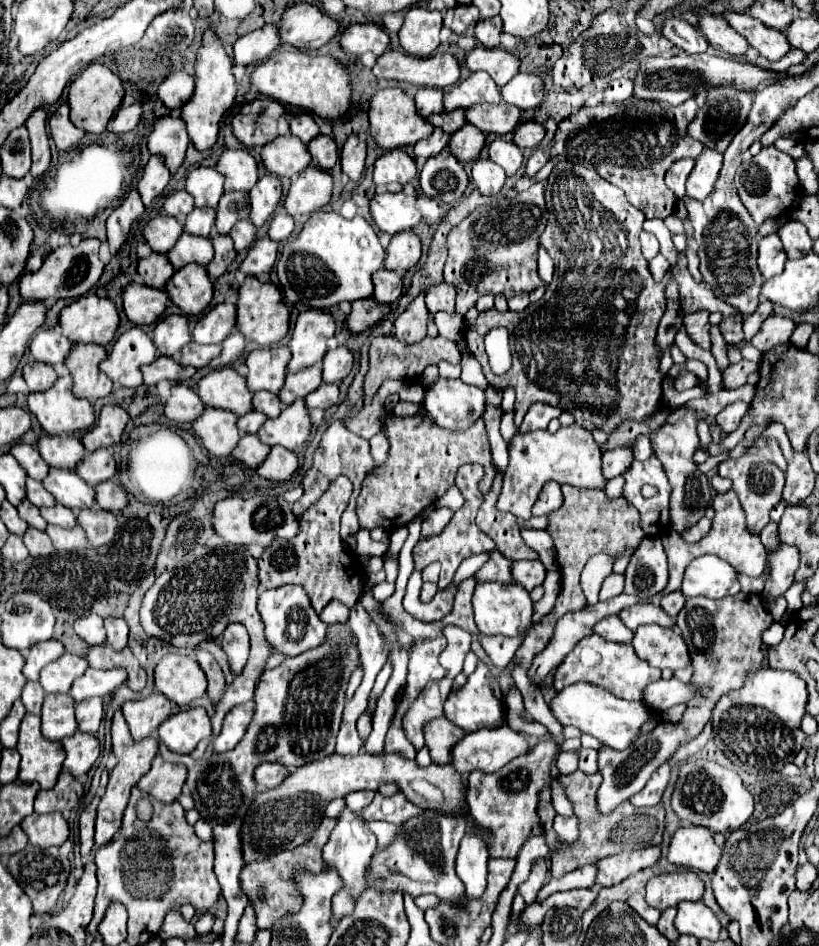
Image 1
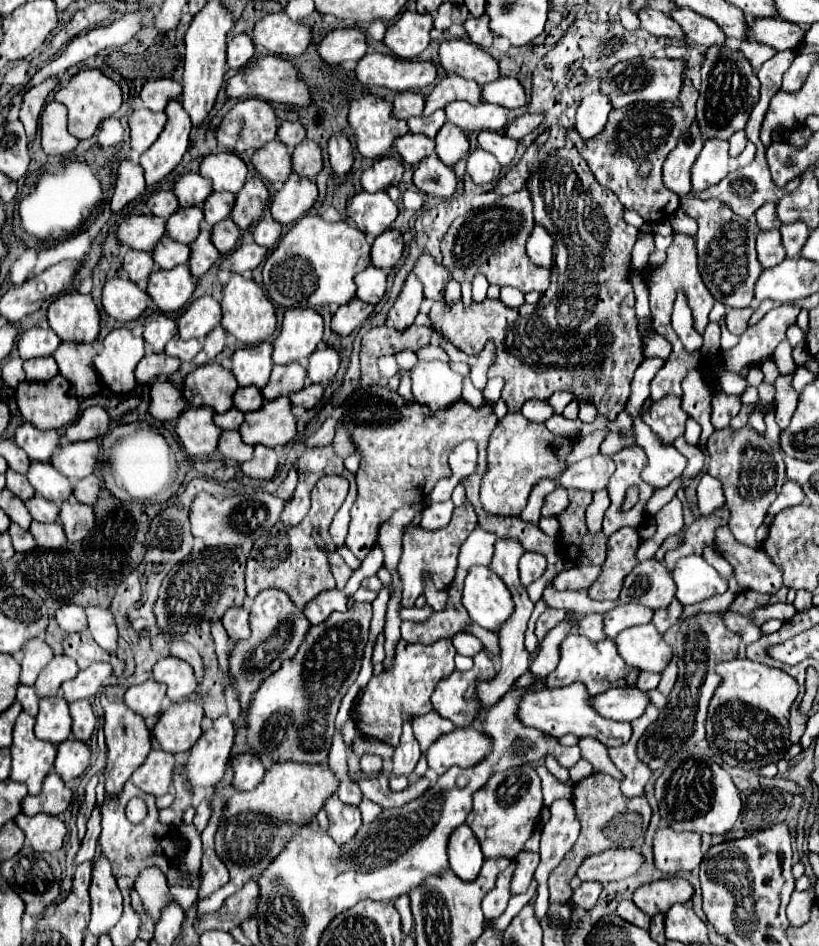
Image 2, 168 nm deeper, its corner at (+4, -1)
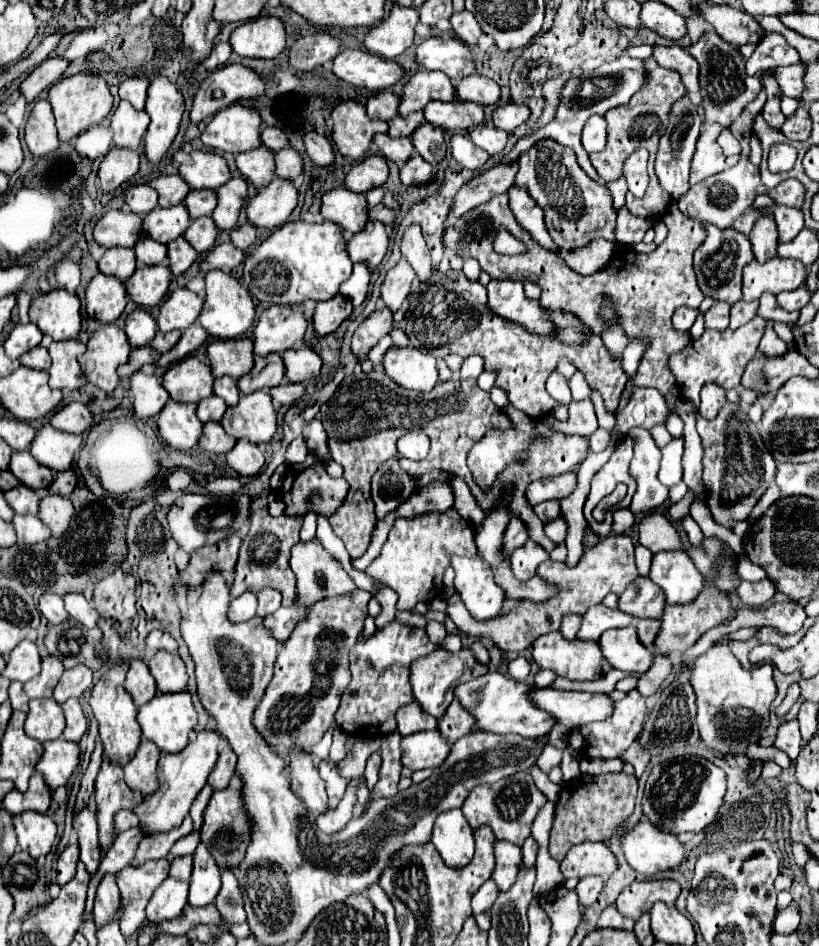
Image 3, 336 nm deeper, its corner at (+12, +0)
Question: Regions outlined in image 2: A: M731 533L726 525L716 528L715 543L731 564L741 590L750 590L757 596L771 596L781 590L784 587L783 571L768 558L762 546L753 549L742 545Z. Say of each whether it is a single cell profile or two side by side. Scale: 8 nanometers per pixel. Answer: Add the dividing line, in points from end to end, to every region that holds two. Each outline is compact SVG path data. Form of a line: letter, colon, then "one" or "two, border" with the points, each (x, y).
A: one

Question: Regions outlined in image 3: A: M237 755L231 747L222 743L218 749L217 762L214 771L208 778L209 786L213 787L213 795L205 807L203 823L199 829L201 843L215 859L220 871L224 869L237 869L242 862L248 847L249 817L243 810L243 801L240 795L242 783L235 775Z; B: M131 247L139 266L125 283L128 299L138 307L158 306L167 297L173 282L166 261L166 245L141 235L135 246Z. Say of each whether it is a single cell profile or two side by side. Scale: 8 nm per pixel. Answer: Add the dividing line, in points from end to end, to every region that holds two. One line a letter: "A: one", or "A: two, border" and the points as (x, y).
A: two, border (234, 775), (225, 787), (214, 791)
B: two, border (166, 262), (154, 265), (141, 264), (139, 266)

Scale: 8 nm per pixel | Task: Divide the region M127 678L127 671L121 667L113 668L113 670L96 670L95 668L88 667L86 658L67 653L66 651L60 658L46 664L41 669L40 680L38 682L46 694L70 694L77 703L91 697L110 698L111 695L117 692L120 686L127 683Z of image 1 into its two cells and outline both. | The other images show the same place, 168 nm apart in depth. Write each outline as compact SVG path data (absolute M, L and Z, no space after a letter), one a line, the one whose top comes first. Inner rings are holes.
M67 651L41 669L38 681L46 694L68 694L76 678L87 670L86 658Z
M88 667L80 678L73 681L68 694L76 703L91 697L110 698L120 686L127 683L127 678L127 671L121 667L113 670L96 670Z

